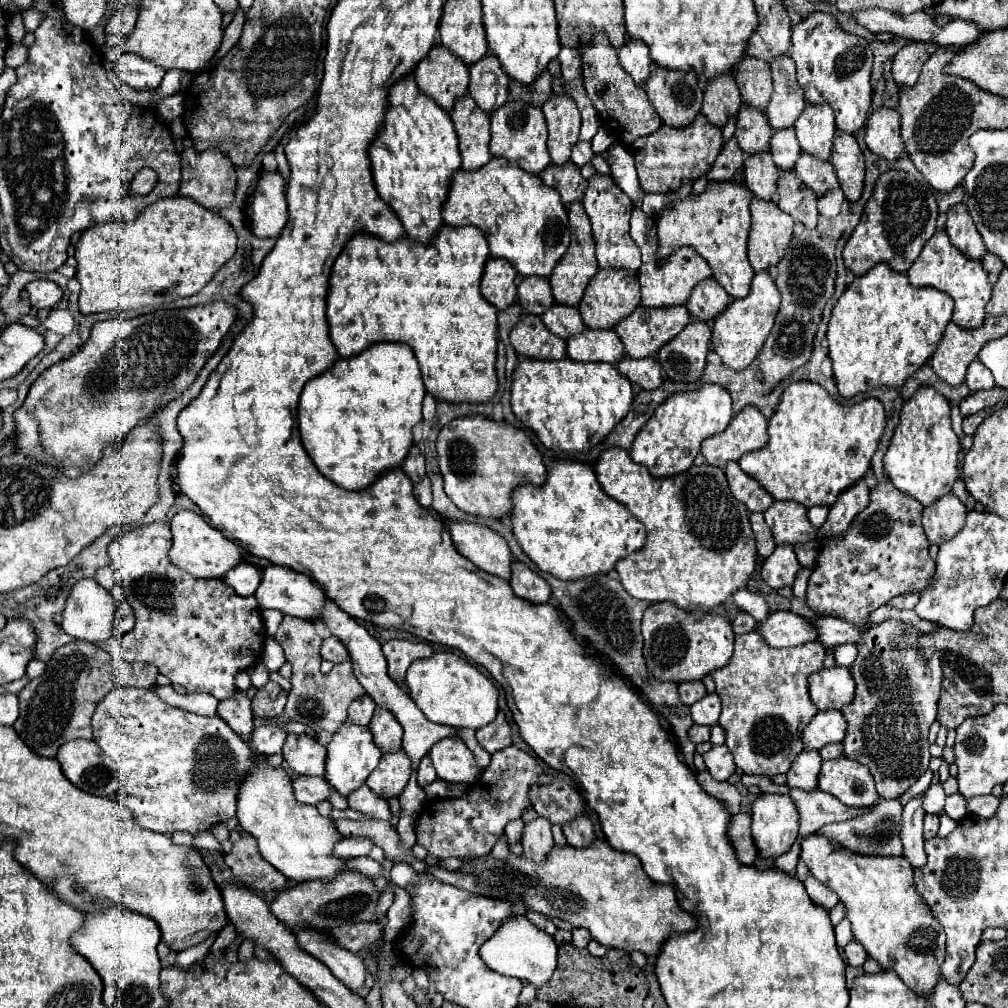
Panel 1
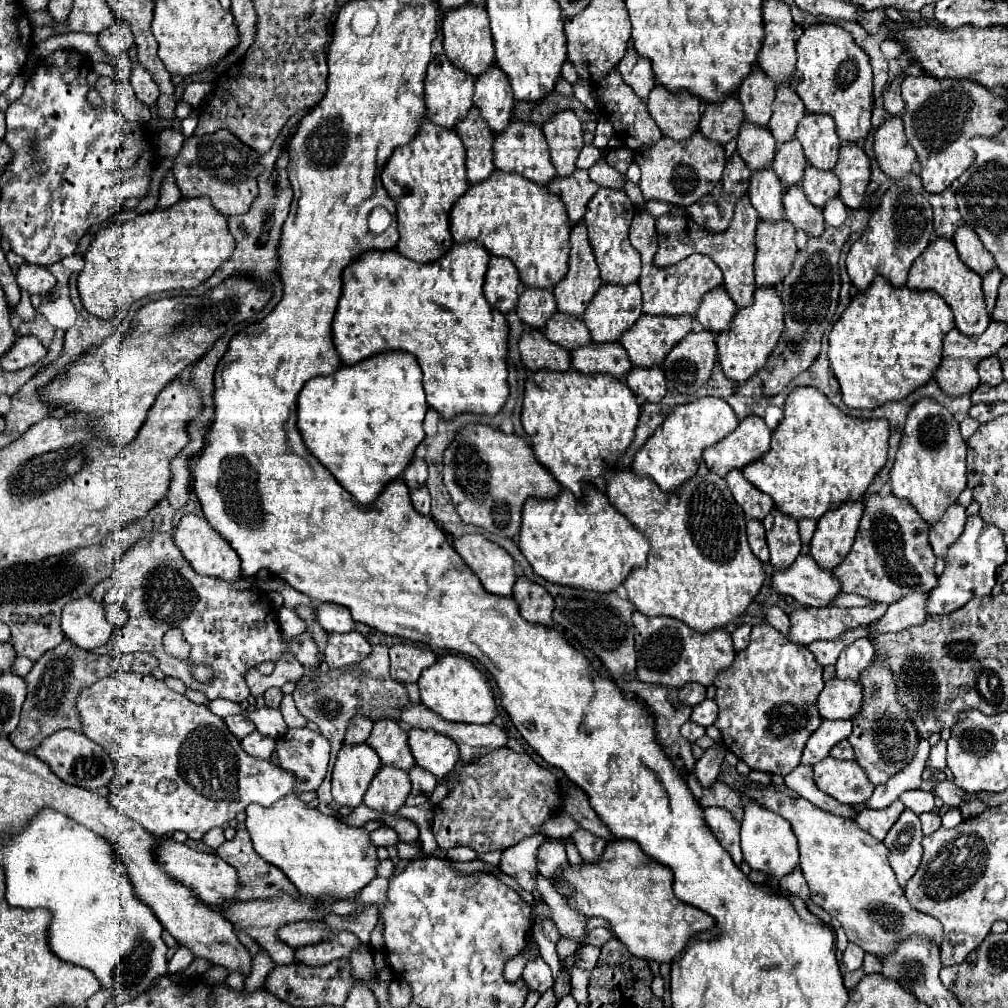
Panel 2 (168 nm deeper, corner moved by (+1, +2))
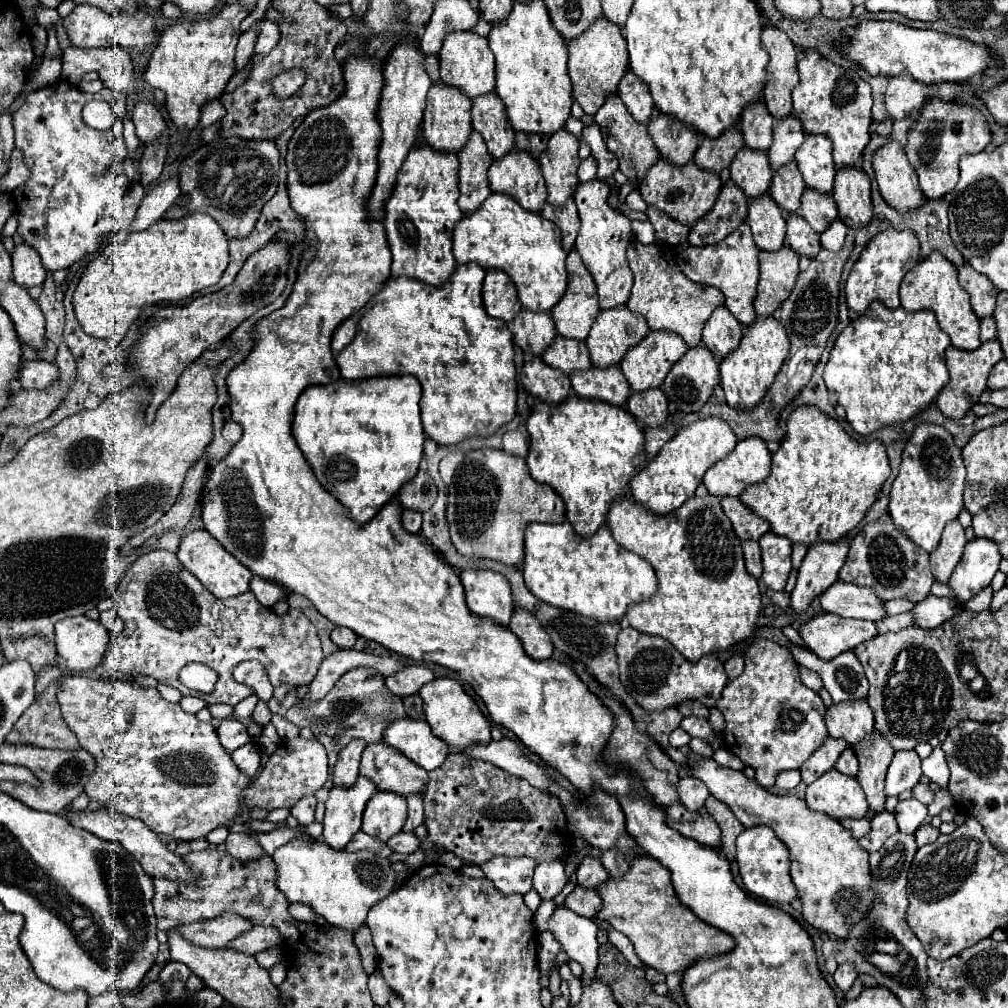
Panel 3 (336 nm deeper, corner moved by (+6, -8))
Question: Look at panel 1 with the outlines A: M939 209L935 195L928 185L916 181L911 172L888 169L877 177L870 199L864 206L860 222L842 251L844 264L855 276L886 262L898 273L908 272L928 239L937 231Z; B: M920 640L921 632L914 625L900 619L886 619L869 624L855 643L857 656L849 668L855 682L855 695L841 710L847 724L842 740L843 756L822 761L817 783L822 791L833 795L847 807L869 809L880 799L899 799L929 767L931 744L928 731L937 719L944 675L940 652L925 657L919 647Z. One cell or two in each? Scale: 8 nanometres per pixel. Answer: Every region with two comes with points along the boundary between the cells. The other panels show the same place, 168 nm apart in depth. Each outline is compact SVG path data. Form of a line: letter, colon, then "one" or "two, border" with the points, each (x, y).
A: one
B: two, border (843, 756), (848, 756), (868, 768), (873, 778), (875, 790), (881, 798)

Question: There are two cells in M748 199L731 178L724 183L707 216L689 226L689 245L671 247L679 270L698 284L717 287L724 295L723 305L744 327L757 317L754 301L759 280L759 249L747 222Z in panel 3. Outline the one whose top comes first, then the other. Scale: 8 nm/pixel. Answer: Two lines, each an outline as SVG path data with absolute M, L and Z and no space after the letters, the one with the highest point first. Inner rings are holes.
M732 178L724 183L713 208L707 216L689 226L687 242L693 246L715 245L726 239L747 220L749 197L734 184Z
M747 220L726 239L706 246L673 246L671 247L674 262L679 270L698 284L717 287L723 293L724 306L736 317L742 326L750 326L756 319L754 301L759 280L759 249L754 242Z

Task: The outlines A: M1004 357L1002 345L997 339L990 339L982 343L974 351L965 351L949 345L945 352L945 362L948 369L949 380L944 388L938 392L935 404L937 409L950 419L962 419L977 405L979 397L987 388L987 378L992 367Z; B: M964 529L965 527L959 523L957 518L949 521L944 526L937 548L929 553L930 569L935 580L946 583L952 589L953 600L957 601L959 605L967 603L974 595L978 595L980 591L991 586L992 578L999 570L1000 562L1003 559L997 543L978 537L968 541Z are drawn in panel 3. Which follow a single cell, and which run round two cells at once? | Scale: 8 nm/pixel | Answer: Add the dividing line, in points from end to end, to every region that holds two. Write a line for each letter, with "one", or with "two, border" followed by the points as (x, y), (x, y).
A: one
B: two, border (967, 540), (959, 561), (955, 565), (947, 583)

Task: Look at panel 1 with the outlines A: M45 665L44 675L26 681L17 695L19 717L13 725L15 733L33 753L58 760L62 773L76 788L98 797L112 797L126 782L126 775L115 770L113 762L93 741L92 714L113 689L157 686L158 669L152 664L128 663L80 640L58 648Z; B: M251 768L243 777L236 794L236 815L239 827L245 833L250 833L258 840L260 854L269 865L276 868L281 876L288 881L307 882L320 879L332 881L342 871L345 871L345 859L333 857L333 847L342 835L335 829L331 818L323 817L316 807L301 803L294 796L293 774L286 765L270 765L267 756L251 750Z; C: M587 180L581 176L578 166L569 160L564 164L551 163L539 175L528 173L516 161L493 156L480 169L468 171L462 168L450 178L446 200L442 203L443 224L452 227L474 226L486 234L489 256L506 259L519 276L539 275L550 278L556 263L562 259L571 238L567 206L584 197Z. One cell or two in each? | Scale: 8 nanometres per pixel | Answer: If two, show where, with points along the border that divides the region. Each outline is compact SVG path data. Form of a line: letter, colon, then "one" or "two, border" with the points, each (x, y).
A: two, border (92, 740), (85, 738), (68, 740), (58, 750), (55, 757)
B: one
C: two, border (539, 175), (546, 184), (556, 190), (566, 206)

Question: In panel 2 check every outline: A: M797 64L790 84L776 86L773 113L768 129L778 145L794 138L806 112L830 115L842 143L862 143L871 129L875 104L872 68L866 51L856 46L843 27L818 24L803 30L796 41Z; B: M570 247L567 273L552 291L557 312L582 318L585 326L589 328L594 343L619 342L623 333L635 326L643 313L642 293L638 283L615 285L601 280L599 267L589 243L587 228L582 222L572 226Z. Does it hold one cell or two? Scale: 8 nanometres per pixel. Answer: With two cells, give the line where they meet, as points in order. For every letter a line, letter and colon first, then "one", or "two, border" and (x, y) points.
A: two, border (791, 83), (794, 92), (801, 99), (806, 111)
B: two, border (604, 282), (588, 302), (581, 315), (582, 317)

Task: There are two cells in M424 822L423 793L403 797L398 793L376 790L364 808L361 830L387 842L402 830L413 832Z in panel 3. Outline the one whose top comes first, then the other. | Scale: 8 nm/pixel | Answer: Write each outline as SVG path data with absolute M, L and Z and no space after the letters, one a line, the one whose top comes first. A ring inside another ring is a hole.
M376 790L363 811L361 830L387 842L403 830L407 816L407 802L398 793Z
M423 793L411 794L405 799L407 802L407 816L403 830L404 832L413 832L414 829L425 822Z

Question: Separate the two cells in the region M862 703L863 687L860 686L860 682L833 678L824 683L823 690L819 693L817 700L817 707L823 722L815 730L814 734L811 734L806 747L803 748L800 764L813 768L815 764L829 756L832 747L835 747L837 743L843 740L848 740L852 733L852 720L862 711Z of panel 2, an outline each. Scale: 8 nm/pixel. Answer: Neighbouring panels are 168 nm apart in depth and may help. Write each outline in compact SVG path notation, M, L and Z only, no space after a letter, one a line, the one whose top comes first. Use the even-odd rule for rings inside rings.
M830 679L819 693L817 707L822 718L854 720L862 711L863 687L860 682Z
M828 720L815 730L803 748L800 764L813 768L822 759L826 759L832 747L843 740L848 740L852 733L852 720Z

